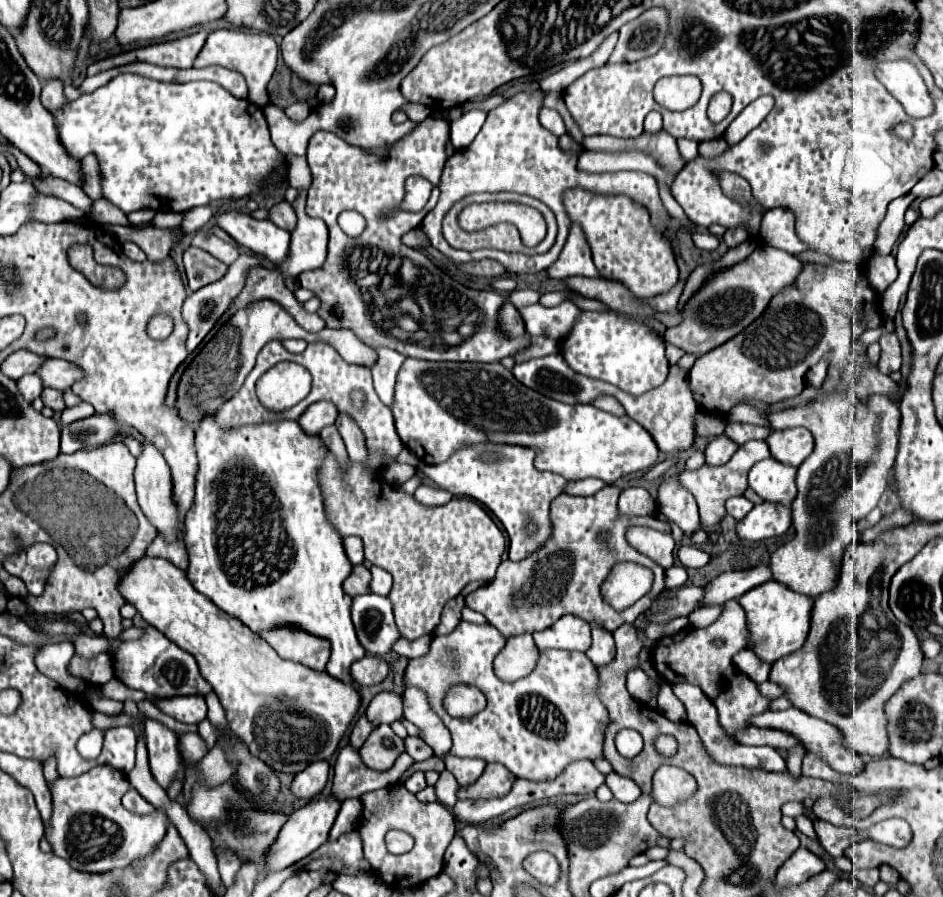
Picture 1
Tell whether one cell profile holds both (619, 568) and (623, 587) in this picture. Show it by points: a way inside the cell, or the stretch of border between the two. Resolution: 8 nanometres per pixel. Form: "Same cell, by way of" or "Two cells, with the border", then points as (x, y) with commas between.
Same cell, by way of (624, 578)

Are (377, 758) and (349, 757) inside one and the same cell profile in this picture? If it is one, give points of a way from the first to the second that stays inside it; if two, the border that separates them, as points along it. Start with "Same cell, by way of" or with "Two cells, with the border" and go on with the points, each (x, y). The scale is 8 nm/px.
Two cells, with the border (359, 750), (364, 763), (368, 767), (380, 772), (392, 769), (398, 757), (405, 752)

